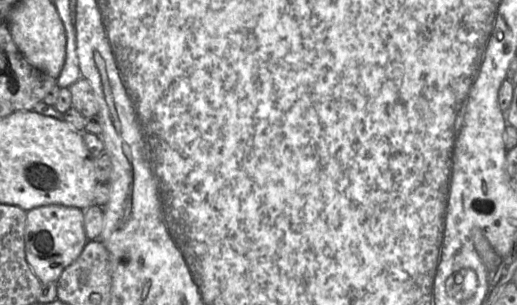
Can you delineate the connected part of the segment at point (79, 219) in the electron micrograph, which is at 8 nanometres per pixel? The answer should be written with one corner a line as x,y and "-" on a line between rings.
46,205
27,212
24,232
26,260
42,284
57,282
62,272
79,257
87,241
82,209

